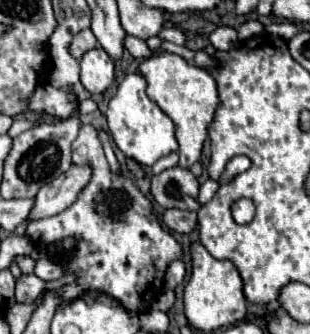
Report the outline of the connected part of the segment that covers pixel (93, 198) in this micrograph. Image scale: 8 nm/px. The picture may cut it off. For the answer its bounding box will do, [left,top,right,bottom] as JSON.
[27,124,181,312]

